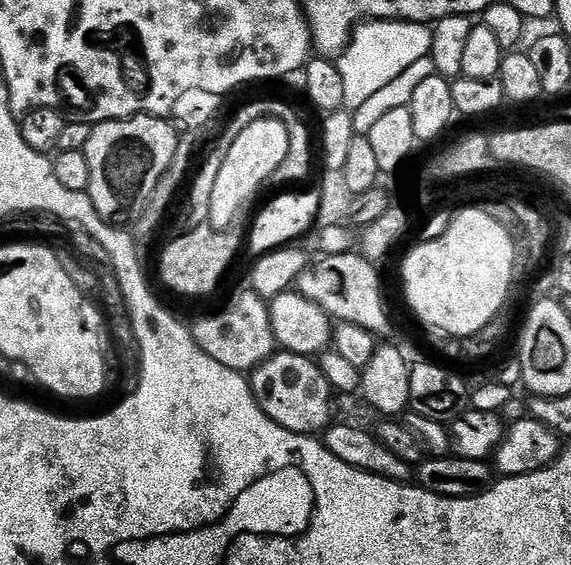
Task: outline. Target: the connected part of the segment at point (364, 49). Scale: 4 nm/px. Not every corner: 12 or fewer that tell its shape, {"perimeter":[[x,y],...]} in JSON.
{"perimeter":[[401,20],[357,24],[336,61],[343,108],[430,55],[431,28]]}

